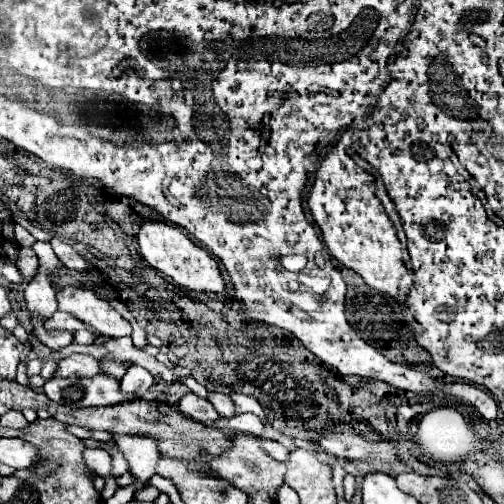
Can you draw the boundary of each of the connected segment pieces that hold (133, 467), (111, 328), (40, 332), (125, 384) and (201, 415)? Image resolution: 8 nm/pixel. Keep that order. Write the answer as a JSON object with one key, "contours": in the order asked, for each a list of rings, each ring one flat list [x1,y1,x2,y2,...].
{"contours":[[[117,436,115,444,121,450,121,454,129,462,129,472,133,474,135,482,149,486,149,480,155,476,155,468,159,462,157,442,155,438,141,438,141,436]],[[65,288,57,294,57,308,71,312,103,336,131,336,131,324,107,300,89,290]],[[31,316,31,320,33,320,35,332,37,332,37,338,39,338,45,346,49,346,51,350,59,350,59,348,63,348,63,346,67,346,67,344,73,342,73,334,49,334,49,332,43,328,43,320,33,318,33,316]],[[129,366,125,376,119,380,119,384,121,384,123,394,133,394,141,398,153,384,153,376,141,366]],[[193,392,185,394,185,396,179,400,179,410,181,410,185,416,189,416,189,418,193,418,193,420,199,420,199,422,203,422,203,424,211,424,213,420,219,418,219,414,217,414,217,410,211,406,211,402,199,398,199,396,193,394]]]}

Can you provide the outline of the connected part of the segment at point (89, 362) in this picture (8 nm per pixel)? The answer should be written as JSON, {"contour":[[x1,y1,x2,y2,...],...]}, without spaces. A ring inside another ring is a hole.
{"contour":[[71,354,69,358,57,364,57,372,55,372,55,376,65,376,65,378,73,378,73,376,93,378,97,374,101,374,101,362,87,354]]}

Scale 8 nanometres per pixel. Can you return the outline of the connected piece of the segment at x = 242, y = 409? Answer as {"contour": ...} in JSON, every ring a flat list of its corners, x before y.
{"contour":[[231,392,230,397,235,404,235,413,242,414,246,412,255,413,263,422,265,430,273,429,273,426,266,419,264,408,253,396,248,396,243,393]]}

